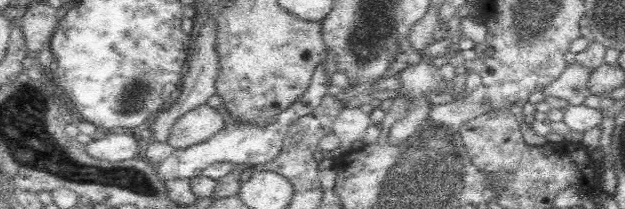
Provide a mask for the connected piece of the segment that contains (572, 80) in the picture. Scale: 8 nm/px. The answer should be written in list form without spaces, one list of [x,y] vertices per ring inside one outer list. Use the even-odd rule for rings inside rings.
[[[569,64],[564,73],[542,91],[544,98],[556,97],[574,106],[583,105],[590,95],[588,83],[592,72],[589,67]]]

